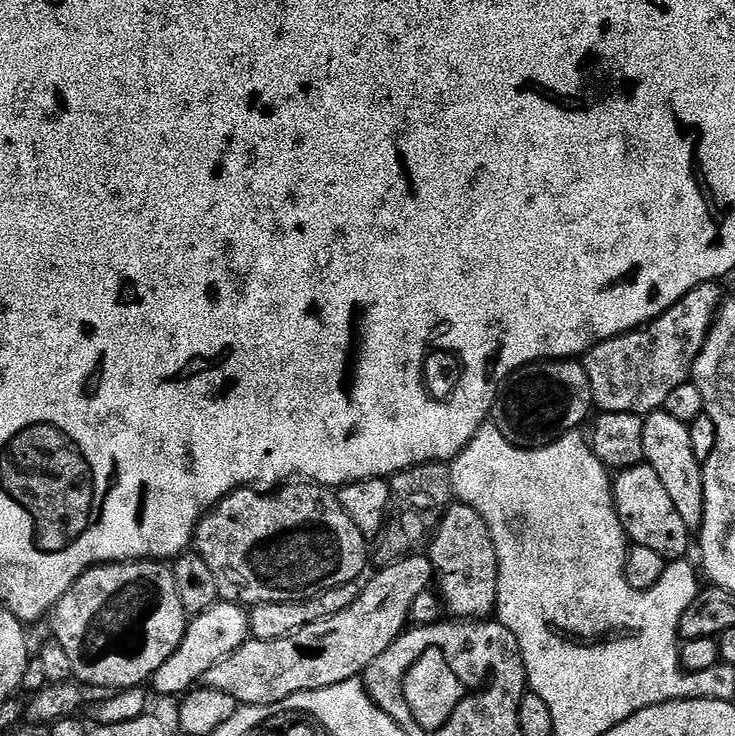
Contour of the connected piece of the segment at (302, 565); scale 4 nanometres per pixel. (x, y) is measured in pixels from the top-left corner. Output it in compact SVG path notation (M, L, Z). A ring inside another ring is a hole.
M288 482L269 491L272 492L269 496L263 496L260 492L263 491L252 486L236 489L225 500L221 500L215 508L204 513L200 526L196 530L195 551L199 552L200 557L206 562L206 566L210 566L210 571L214 573L214 582L220 591L221 601L241 606L265 604L266 602L302 602L303 600L312 600L315 596L320 596L343 584L357 583L361 579L359 576L363 574L364 567L368 564L369 541L362 534L362 530L358 530L358 526L354 526L354 522L350 522L350 514L346 514L346 510L342 510L335 491L311 482Z

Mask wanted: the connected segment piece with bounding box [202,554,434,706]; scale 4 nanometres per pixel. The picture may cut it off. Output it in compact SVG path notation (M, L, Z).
M413 554L389 563L372 581L360 589L358 602L350 606L342 614L334 614L322 622L314 622L302 630L292 633L287 640L262 642L251 638L234 654L222 658L210 670L206 670L202 681L203 687L213 688L222 694L230 694L237 705L264 704L260 706L280 706L286 698L294 694L302 694L310 690L322 690L326 686L338 686L338 682L357 679L372 665L381 654L400 637L401 632L409 627L410 606L414 606L414 598L418 594L429 591L434 580L432 561L427 555Z

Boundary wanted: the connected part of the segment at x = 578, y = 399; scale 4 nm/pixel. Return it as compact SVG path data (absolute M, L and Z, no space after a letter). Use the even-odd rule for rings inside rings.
M579 359L542 360L528 364L521 371L513 372L504 381L490 413L491 423L516 448L545 448L556 440L561 440L566 434L577 431L584 419L587 421L593 415L594 405L590 378L586 378L586 370Z

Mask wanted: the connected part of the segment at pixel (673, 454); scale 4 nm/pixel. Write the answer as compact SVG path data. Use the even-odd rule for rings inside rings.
M662 410L651 412L644 417L642 444L646 463L662 478L662 486L666 486L682 522L686 522L690 530L700 529L704 518L704 470L702 461L694 458L688 425L678 422L678 418L670 418L670 414Z

